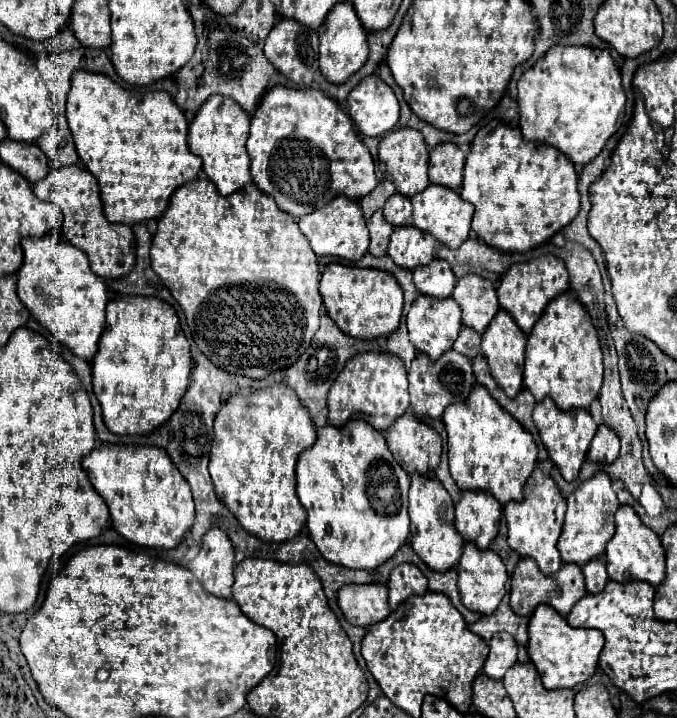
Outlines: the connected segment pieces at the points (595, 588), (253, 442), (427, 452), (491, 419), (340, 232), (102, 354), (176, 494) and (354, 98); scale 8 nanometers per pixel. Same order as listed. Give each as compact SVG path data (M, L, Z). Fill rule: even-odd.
M593 558L583 566L583 574L585 574L585 584L587 590L591 594L597 594L605 588L605 584L609 582L607 576L607 568L605 568L605 558Z
M273 384L247 396L233 394L221 406L215 416L215 438L211 446L209 474L213 478L217 498L231 510L231 514L249 534L265 542L285 542L287 538L299 534L299 530L305 526L305 508L301 506L295 492L295 464L297 456L307 450L315 438L315 424L307 408L301 406L299 398L287 384Z
M411 414L399 416L385 432L387 444L401 468L411 476L415 472L431 476L441 458L441 436Z
M477 384L465 400L451 404L443 414L443 424L449 436L451 476L461 490L487 490L501 504L523 498L523 484L537 462L537 444L533 436L497 404L487 388Z
M339 196L331 200L325 208L319 208L303 218L299 218L299 228L311 242L311 248L317 256L339 256L351 262L357 262L369 246L369 230L367 220L363 218L363 212L359 204L347 196Z
M121 296L107 304L107 324L99 350L91 360L93 392L103 408L103 420L115 434L147 434L159 428L179 406L191 376L189 342L179 326L175 308L155 296Z
M105 444L83 458L93 488L107 502L113 528L127 540L149 548L175 548L195 520L191 488L173 460L159 446Z
M377 74L363 78L351 90L347 110L355 128L365 136L381 136L399 122L397 96Z

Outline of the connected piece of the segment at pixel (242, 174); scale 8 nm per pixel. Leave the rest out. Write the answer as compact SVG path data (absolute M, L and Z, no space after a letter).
M223 94L209 96L205 104L197 110L189 126L189 134L187 134L189 150L203 158L205 174L215 182L217 190L223 196L251 182L249 154L245 150L247 136L249 136L249 114L231 96L223 96Z

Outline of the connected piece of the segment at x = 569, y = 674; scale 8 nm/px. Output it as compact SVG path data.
M539 604L529 618L527 632L529 632L529 642L527 642L529 658L539 670L539 676L547 690L575 688L577 684L583 684L595 672L597 658L605 642L599 630L573 628L567 624L563 616L559 616L555 608L551 608L549 604Z

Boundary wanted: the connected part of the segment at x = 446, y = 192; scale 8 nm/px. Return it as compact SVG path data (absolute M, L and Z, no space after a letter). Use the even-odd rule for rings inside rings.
M429 184L421 194L415 194L411 202L413 202L413 226L417 226L419 230L433 234L439 242L443 242L449 248L459 248L469 238L473 208L455 190L439 184Z

